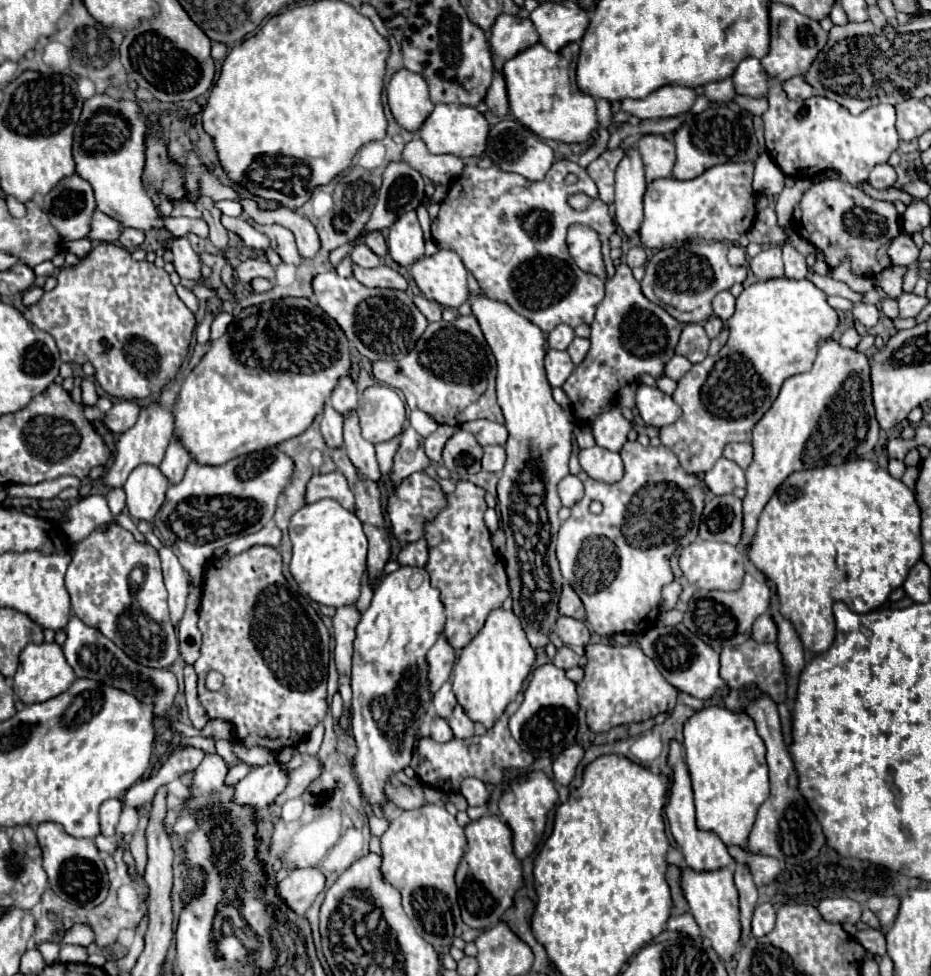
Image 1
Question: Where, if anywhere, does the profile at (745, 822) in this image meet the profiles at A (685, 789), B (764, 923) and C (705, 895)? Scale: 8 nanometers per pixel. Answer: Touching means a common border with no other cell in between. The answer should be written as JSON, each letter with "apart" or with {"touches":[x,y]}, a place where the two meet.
{"A":{"touches":[693,799]},"B":"apart","C":"apart"}

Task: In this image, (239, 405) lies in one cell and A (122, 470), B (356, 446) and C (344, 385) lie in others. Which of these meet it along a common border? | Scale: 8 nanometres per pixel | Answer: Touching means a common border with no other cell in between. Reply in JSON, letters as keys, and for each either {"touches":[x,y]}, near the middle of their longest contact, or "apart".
{"A":{"touches":[173,423]},"B":"apart","C":{"touches":[335,385]}}

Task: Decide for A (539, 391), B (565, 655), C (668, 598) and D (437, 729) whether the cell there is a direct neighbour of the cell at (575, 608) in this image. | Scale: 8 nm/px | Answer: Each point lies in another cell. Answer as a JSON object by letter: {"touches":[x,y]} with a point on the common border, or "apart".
{"A":{"touches":[559,598]},"B":"apart","C":"apart","D":"apart"}

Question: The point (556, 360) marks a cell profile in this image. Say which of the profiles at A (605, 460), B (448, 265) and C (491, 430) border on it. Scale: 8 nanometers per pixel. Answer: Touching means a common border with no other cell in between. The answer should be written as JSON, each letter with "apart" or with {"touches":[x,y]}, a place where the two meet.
{"A":"apart","B":"apart","C":"apart"}

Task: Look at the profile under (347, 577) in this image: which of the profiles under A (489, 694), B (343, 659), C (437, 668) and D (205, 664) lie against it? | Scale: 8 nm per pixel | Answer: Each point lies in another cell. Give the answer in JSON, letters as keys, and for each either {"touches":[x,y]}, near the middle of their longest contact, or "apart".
{"A":"apart","B":{"touches":[345,604]},"C":"apart","D":{"touches":[310,599]}}

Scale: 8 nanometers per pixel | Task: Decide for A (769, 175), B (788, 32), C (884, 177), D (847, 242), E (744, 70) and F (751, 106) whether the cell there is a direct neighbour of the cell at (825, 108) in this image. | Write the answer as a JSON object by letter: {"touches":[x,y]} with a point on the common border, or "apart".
{"A":{"touches":[776,163]},"B":{"touches":[775,78]},"C":{"touches":[873,167]},"D":{"touches":[848,182]},"E":{"touches":[767,86]},"F":{"touches":[767,107]}}

